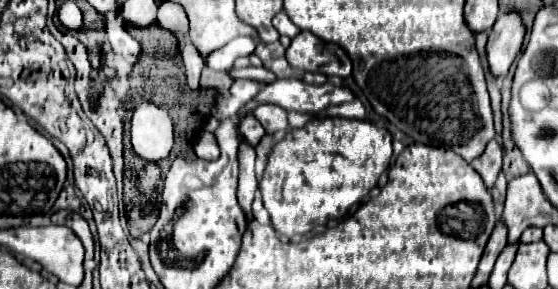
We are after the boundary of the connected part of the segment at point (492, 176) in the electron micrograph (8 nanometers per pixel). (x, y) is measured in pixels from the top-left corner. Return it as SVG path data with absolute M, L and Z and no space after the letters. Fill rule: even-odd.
M491 140L487 144L483 156L479 156L479 160L475 160L475 164L471 164L477 170L477 174L483 178L483 182L489 190L495 186L495 180L501 174L501 164L503 164L501 156L503 156L501 144L497 140Z

